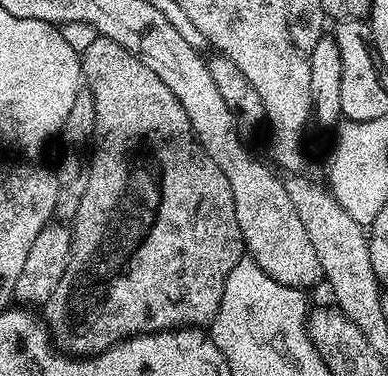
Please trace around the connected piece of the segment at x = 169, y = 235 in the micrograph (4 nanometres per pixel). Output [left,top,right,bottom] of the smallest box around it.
[44,35,246,357]

